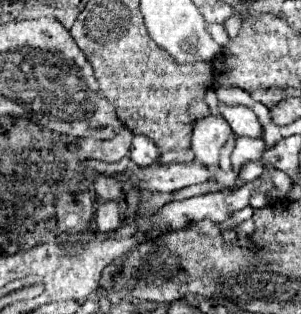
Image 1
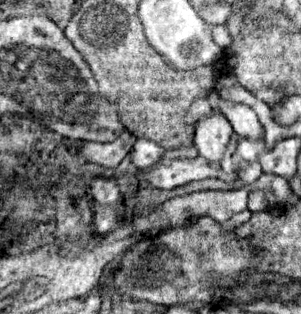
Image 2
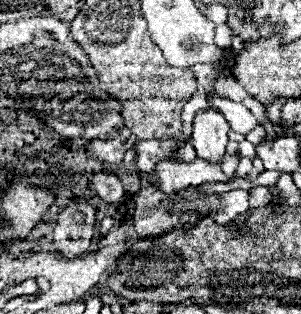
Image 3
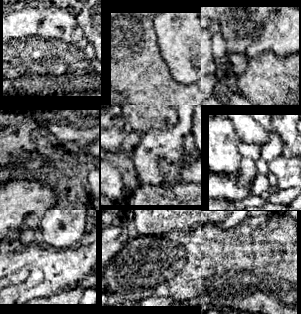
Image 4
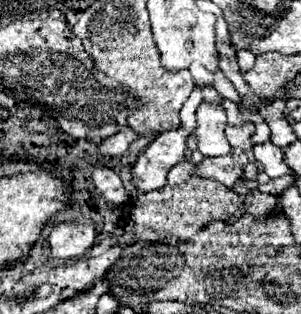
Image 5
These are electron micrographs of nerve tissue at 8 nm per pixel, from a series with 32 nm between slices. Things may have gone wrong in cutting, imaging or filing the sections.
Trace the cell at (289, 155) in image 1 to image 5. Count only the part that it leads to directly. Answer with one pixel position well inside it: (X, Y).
(273, 159)

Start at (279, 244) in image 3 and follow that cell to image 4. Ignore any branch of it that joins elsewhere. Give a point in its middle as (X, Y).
(260, 265)

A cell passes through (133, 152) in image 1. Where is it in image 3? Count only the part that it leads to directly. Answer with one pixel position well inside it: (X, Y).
(148, 153)

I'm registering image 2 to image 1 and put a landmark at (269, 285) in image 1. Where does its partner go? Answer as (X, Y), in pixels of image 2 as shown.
(272, 285)

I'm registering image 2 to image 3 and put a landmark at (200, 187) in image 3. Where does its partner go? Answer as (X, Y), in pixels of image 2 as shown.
(202, 183)

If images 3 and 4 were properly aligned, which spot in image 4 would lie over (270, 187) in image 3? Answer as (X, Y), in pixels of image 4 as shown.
(285, 204)

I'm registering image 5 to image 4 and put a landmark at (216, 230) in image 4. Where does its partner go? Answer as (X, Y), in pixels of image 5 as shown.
(217, 225)

